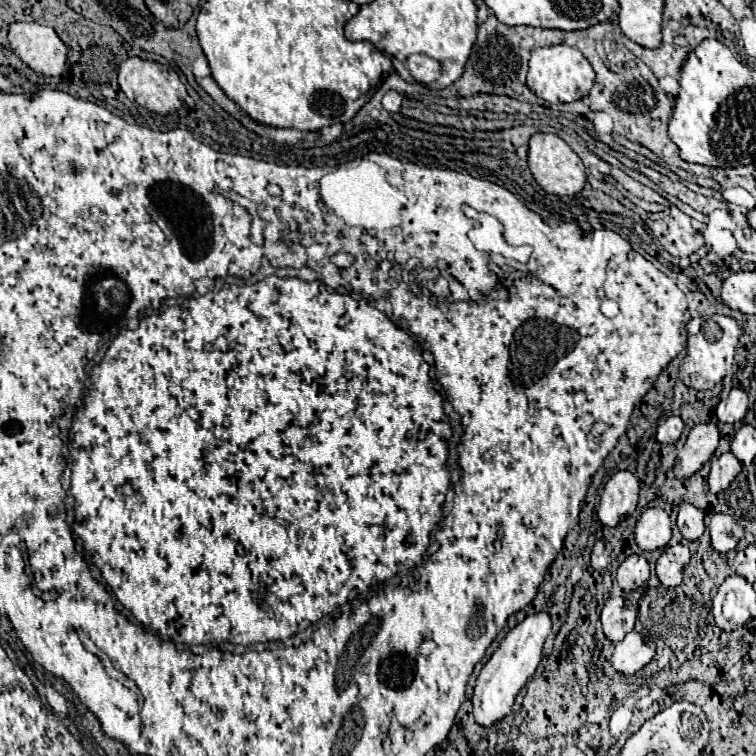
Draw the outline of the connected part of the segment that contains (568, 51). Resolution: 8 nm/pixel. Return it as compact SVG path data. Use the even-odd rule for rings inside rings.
M558 44L558 46L542 46L534 48L532 56L528 60L528 74L526 74L526 86L542 100L546 102L574 102L588 94L588 90L594 84L594 70L590 68L590 62L572 46Z

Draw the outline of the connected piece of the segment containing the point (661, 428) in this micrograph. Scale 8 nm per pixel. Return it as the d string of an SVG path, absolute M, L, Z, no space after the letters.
M668 416L658 424L658 442L660 444L674 444L682 436L682 420L680 416Z

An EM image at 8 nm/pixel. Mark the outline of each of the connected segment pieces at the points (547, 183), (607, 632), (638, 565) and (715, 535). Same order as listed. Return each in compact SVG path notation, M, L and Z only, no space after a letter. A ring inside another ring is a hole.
M532 134L528 146L528 168L534 180L548 192L556 196L574 196L586 184L586 168L578 154L556 134Z
M608 598L604 608L602 608L602 614L600 614L600 620L602 620L602 630L604 630L604 636L610 640L610 642L620 642L628 632L634 630L634 622L636 622L636 610L634 606L624 598Z
M638 554L628 556L616 570L616 582L620 584L620 588L624 592L632 592L632 590L644 586L648 576L650 576L648 560Z
M714 514L708 524L708 530L712 538L712 548L722 554L734 550L740 538L744 536L742 526L728 514Z

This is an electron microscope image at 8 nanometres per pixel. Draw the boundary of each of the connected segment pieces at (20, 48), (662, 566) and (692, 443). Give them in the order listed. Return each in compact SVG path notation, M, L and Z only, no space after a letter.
M14 22L8 30L12 52L42 76L60 76L66 70L66 44L54 28L36 22Z
M684 544L668 546L656 562L656 576L662 586L680 586L684 566L690 562L690 550Z
M696 424L682 450L678 452L674 474L676 478L690 478L694 472L698 472L714 454L720 440L720 432L714 424Z

